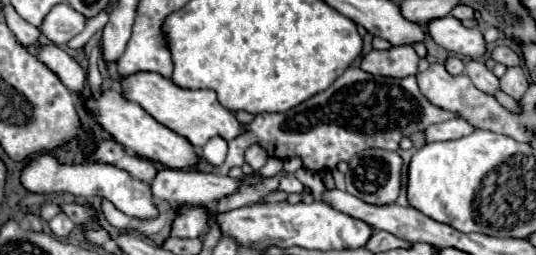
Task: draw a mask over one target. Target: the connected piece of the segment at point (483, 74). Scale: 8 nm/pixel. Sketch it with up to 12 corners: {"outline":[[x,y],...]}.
{"outline":[[469,61],[465,73],[473,85],[495,95],[499,79],[479,61]]}

